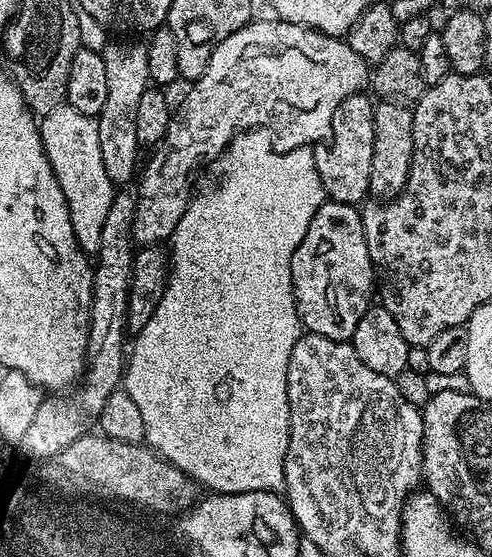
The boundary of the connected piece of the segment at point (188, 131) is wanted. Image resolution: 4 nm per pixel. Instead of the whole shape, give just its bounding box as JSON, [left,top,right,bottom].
[134,18,368,246]

